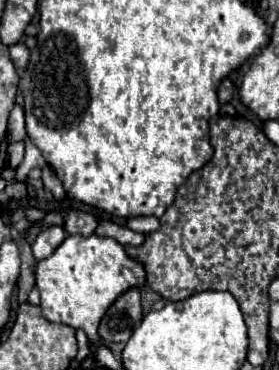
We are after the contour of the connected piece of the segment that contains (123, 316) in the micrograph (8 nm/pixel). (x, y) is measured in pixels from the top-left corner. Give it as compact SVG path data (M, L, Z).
M132 287L124 295L120 295L106 315L100 321L98 335L106 343L126 343L132 335L132 331L142 321L142 307L140 307L140 289Z

